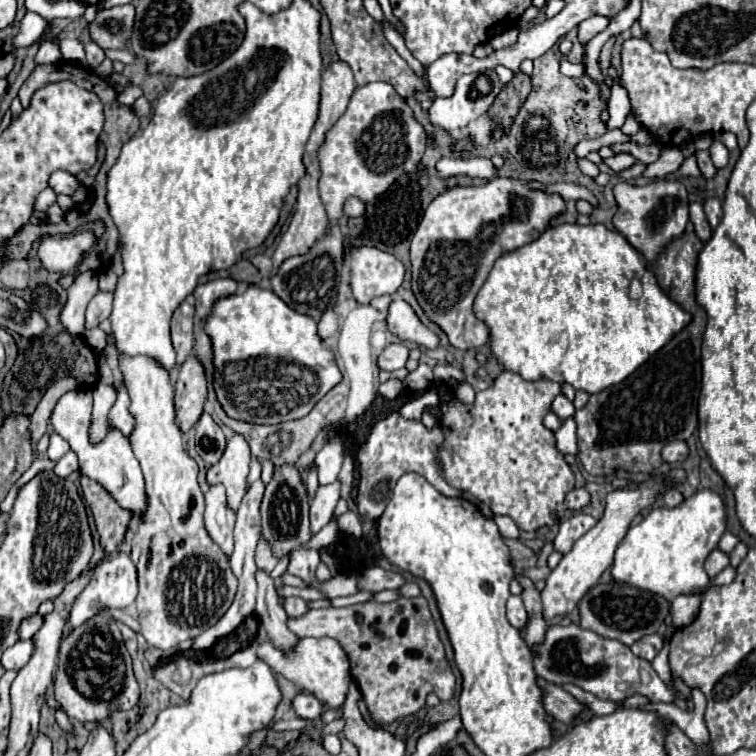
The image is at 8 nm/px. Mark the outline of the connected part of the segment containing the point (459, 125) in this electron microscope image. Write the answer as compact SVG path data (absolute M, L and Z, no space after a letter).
M484 70L478 74L464 74L454 88L454 94L450 98L434 98L432 106L428 108L428 120L434 128L446 130L446 132L456 132L466 128L472 120L480 118L482 114L488 112L488 108L492 106L494 98L498 96L498 92L502 90L502 84L498 80L498 74L494 70Z

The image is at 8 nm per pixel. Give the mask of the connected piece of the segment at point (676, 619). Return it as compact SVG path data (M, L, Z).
M706 588L700 592L690 592L690 594L682 594L672 602L672 622L674 626L688 626L690 622L694 622L694 618L698 616L700 604L704 600Z

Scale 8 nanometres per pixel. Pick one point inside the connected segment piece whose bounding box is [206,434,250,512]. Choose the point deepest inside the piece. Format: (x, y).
(230, 471)

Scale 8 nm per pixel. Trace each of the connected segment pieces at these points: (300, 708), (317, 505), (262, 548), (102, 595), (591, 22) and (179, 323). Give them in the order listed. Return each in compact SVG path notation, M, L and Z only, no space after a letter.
M300 692L292 702L296 714L306 720L314 720L324 712L324 704L312 692Z
M340 484L318 486L316 498L310 504L310 534L318 534L332 518L332 512L340 500Z
M262 538L260 542L258 542L258 552L256 552L256 566L258 568L262 568L262 570L266 570L266 572L272 572L274 570L274 566L278 564L278 558L274 556L274 552L272 552L272 546Z
M118 552L108 556L106 560L102 560L96 568L94 568L94 576L92 582L86 586L86 590L82 590L82 594L76 598L72 612L70 612L70 626L80 626L82 622L86 622L88 618L92 618L94 614L98 614L102 608L128 608L138 594L138 584L136 584L136 566L132 564L130 556Z
M600 14L582 20L582 22L578 24L578 40L582 42L582 46L587 46L588 42L590 42L596 34L600 34L602 30L606 30L610 22L612 22L612 18L606 18L606 16L600 16Z
M186 296L172 316L172 344L176 350L176 366L192 354L192 316L194 316L194 296Z

